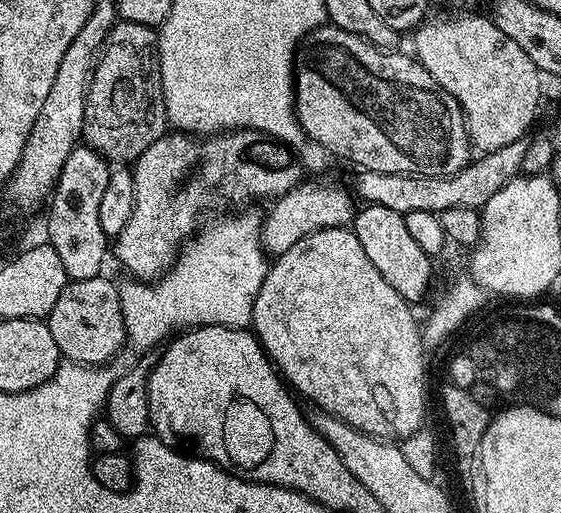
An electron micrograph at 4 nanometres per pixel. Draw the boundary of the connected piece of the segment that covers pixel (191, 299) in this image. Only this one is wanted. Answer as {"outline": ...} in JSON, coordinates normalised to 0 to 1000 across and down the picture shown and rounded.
{"outline":[[[463,409],[430,411],[424,419],[408,419],[403,427],[383,429],[381,435],[367,433],[324,480],[316,507],[308,513],[308,524],[294,530],[278,550],[228,548],[230,552],[223,554],[217,550],[212,565],[228,674],[232,678],[237,674],[244,688],[266,688],[275,682],[273,674],[278,669],[292,671],[303,657],[332,641],[385,635],[442,639],[451,628],[455,579],[483,519],[465,470],[467,433],[469,419]]]}

